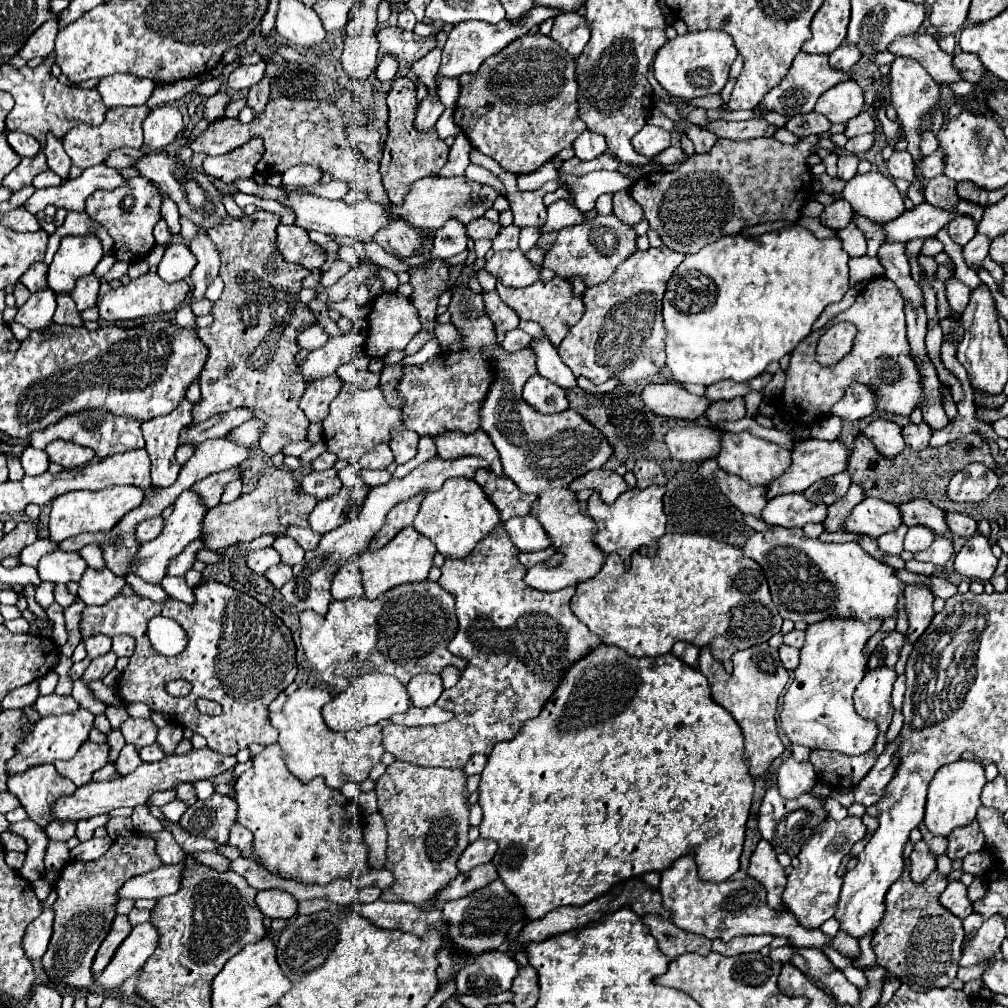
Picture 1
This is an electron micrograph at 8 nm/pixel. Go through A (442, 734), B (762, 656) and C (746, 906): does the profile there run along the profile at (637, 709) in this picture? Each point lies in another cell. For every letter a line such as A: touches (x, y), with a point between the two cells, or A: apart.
A: touches (548, 698)
B: touches (732, 717)
C: touches (697, 869)

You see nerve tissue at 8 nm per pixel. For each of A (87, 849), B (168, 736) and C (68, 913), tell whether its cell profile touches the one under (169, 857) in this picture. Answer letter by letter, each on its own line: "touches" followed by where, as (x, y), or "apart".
A: apart
B: apart
C: touches (155, 846)

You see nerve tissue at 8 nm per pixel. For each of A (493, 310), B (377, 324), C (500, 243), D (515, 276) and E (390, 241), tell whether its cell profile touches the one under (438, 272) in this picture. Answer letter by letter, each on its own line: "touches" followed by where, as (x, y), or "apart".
A: apart
B: touches (419, 321)
C: apart
D: apart
E: touches (420, 242)

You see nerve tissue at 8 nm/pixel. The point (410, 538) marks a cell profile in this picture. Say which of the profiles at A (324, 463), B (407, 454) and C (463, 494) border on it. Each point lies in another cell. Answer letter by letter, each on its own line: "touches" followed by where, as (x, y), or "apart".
A: apart
B: apart
C: touches (425, 537)

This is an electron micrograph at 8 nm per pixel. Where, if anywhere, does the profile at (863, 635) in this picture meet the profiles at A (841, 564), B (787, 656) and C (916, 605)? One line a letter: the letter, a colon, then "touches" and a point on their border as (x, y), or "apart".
A: touches (846, 618)
B: touches (798, 662)
C: apart

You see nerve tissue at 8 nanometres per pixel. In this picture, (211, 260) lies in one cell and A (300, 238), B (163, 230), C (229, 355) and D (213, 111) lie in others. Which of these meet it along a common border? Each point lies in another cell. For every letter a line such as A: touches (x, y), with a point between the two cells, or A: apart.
A: apart
B: apart
C: touches (216, 249)
D: apart

